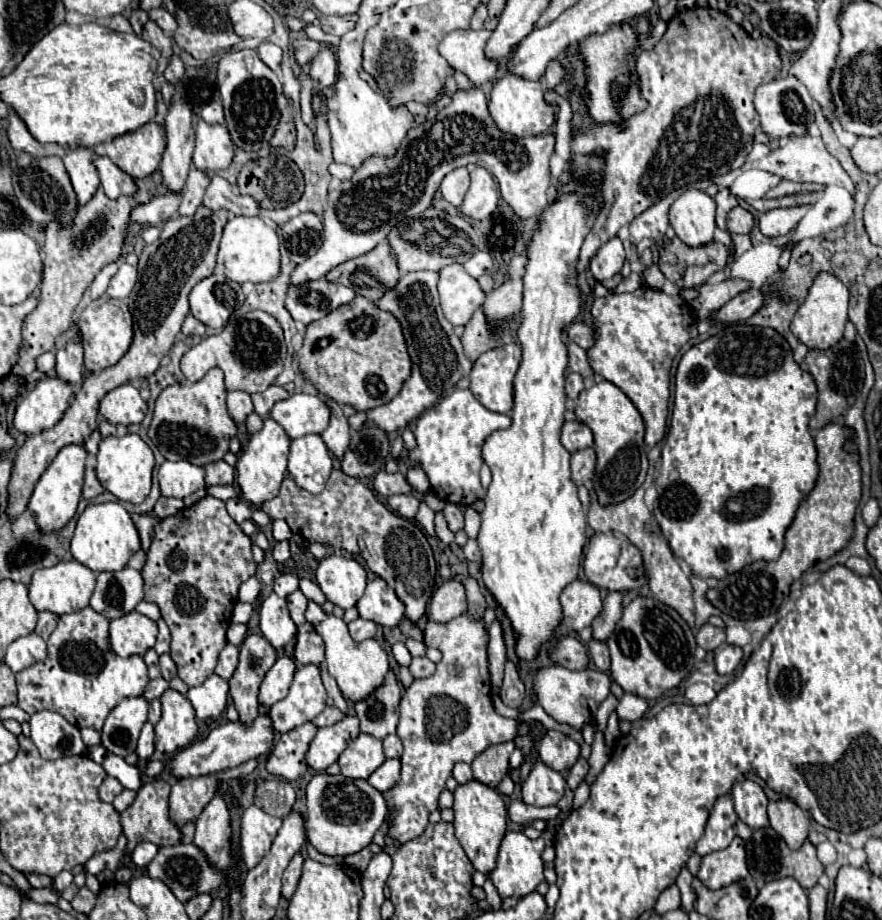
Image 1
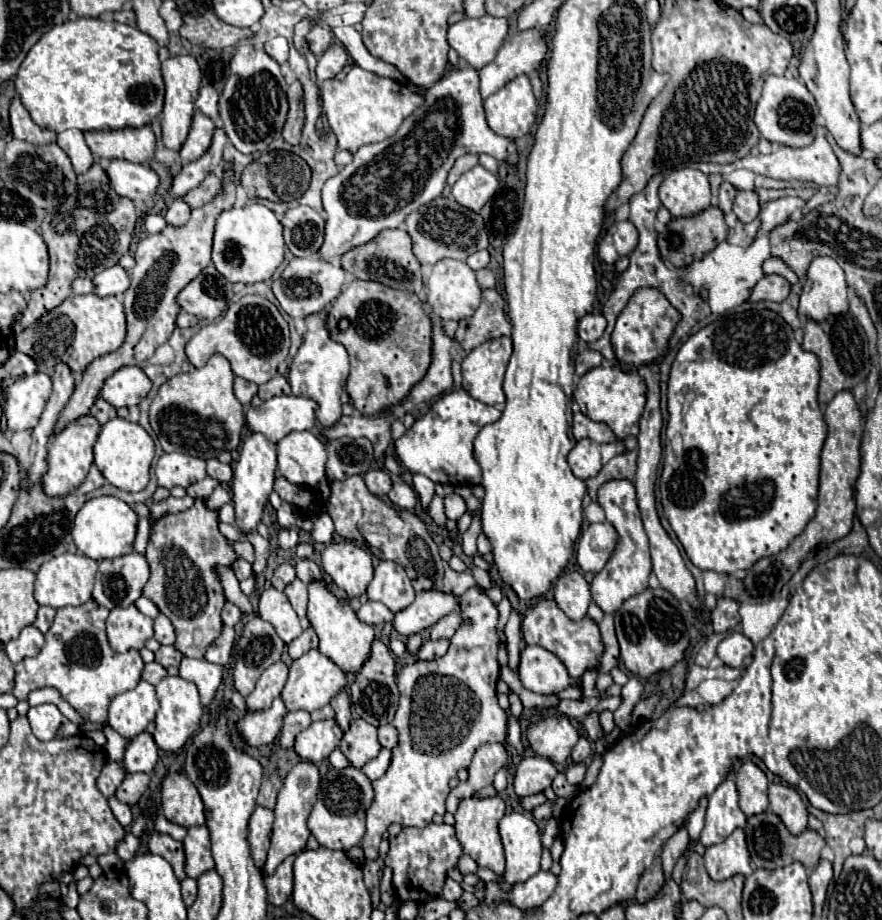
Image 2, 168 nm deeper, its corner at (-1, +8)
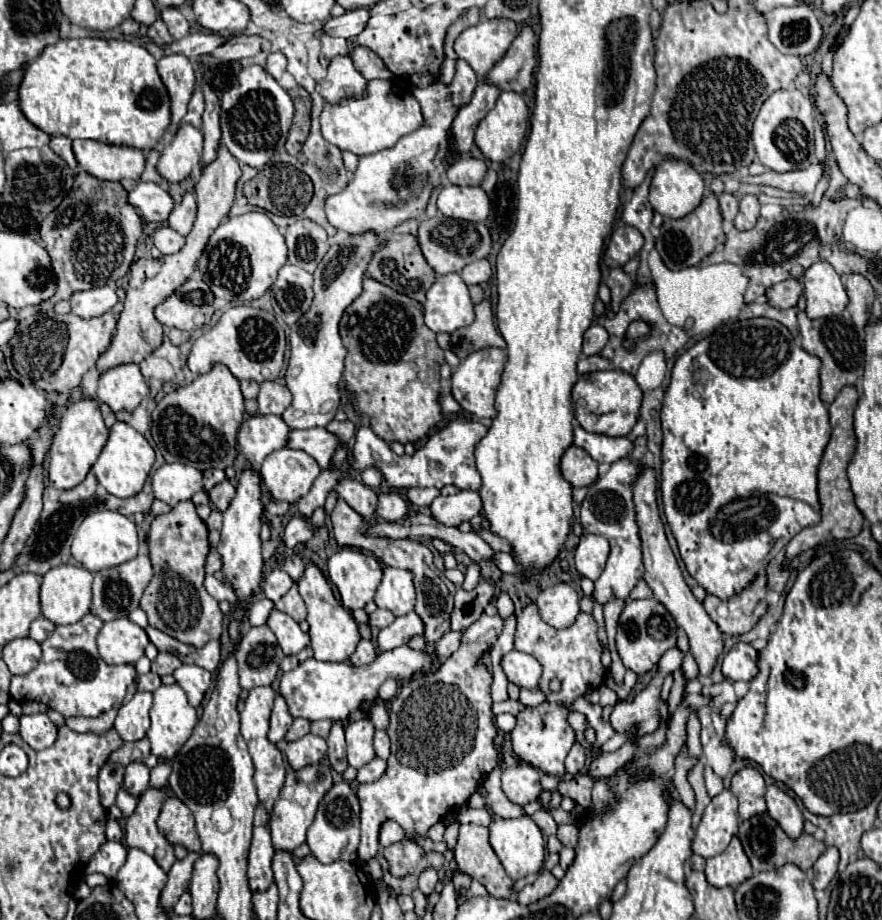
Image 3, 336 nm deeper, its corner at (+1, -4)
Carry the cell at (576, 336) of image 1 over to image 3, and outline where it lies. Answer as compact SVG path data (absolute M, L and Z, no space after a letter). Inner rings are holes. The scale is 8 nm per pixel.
M596 322L586 330L584 334L584 354L586 356L594 356L594 354L600 354L600 350L606 346L608 342L608 334L606 334L606 328L598 326Z

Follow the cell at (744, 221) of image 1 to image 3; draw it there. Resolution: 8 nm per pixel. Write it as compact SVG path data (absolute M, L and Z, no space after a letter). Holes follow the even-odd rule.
M744 196L740 200L740 210L736 214L736 228L738 230L750 230L750 226L754 226L754 222L758 222L758 198L756 196Z

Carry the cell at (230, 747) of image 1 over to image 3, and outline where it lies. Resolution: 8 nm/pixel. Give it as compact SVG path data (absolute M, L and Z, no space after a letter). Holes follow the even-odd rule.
M278 696L278 702L274 704L274 710L272 710L272 718L270 718L270 732L268 732L268 738L270 742L280 742L284 736L286 736L286 730L292 726L292 716L288 712L288 706L284 702L282 696Z

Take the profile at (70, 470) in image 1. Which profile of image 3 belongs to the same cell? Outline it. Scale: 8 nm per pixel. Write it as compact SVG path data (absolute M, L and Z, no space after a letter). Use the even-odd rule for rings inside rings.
M76 400L72 402L60 418L60 428L56 430L52 448L50 448L50 462L48 462L48 484L56 490L70 490L76 488L96 462L102 446L106 444L108 430L98 410L96 400Z

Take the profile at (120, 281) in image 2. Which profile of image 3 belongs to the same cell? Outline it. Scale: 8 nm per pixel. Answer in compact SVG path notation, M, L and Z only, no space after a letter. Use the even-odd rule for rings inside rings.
M102 286L86 292L76 292L70 298L70 304L72 304L72 312L78 314L80 318L94 318L112 310L118 304L118 296L114 288Z

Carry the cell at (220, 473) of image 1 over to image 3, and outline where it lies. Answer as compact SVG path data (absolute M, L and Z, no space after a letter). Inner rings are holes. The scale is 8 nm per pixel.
M224 480L224 482L220 482L220 484L216 484L210 492L208 492L208 496L210 496L210 502L220 510L220 512L224 512L226 508L228 508L228 504L230 504L230 500L234 498L234 494L236 494L236 488L228 482L228 480Z

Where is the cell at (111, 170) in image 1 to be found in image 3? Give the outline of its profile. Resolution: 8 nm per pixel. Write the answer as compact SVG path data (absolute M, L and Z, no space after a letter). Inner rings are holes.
M136 182L134 188L128 190L128 202L148 222L158 222L158 224L162 224L168 218L174 206L166 188L160 184L152 184L152 182Z

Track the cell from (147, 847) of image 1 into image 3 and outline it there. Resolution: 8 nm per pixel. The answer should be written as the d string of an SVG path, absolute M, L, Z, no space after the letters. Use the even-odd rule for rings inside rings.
M106 842L100 848L100 852L88 862L86 874L100 872L112 880L122 868L122 862L126 862L126 854L128 854L128 848L122 842Z

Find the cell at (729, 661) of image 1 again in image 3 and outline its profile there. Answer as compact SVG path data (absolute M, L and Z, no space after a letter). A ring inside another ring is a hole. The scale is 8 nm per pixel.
M738 642L734 644L728 654L724 656L724 662L722 662L722 674L724 678L728 680L752 680L758 672L758 652L750 646L750 644L744 644L744 642Z

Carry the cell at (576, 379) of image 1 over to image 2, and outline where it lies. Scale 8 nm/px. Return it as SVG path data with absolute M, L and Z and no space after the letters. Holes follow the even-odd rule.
M584 350L584 352L580 352L578 358L576 358L576 372L582 376L582 374L586 374L590 368L600 366L602 360L604 360L604 356L602 356L600 352L596 352L596 350Z

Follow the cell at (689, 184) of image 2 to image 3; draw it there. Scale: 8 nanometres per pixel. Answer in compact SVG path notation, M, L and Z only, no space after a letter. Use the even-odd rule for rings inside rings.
M664 160L650 184L650 204L662 216L684 218L698 208L704 190L702 176L690 164Z

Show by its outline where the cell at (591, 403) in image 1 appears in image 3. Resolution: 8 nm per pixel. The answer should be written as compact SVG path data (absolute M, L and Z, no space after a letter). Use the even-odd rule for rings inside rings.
M602 370L580 376L572 388L572 400L576 420L584 430L606 436L628 436L640 414L642 390L638 390L638 384L630 374L622 370Z

